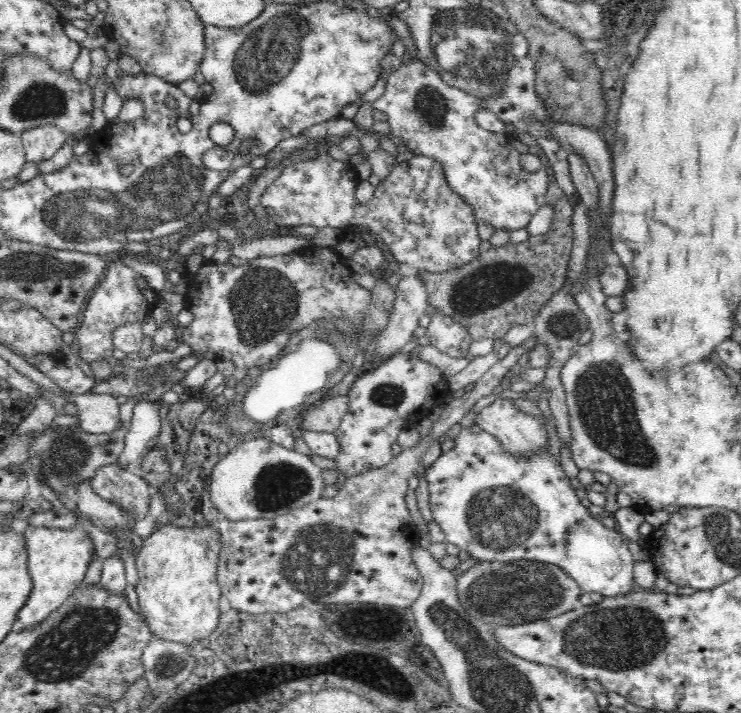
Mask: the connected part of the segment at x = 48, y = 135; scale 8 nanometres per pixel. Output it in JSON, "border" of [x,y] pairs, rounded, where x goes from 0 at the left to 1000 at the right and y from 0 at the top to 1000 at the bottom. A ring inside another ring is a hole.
{"border":[[[72,174],[42,180],[28,188],[34,217],[38,227],[54,230],[67,224],[88,199],[94,199],[94,192],[76,180]]]}

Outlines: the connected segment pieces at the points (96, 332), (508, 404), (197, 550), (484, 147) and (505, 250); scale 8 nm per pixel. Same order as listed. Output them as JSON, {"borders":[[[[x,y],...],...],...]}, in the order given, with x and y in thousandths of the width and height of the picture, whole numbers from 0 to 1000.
{"borders":[[[[157,362],[143,373],[143,381],[132,401],[126,407],[117,422],[117,429],[111,443],[111,454],[101,467],[107,477],[105,499],[120,511],[127,506],[143,505],[151,499],[155,489],[152,466],[167,454],[192,454],[201,446],[204,436],[211,429],[211,412],[196,396],[193,387],[186,384],[177,373],[171,373]]],[[[690,558],[669,560],[642,579],[640,595],[669,613],[683,633],[694,638],[717,638],[738,630],[740,607],[730,585],[710,581],[702,576]]],[[[221,734],[193,757],[182,780],[188,808],[182,827],[189,856],[211,893],[259,906],[290,885],[298,863],[293,794],[300,769],[300,756],[286,735]]],[[[548,80],[537,98],[530,97],[524,107],[518,135],[513,135],[501,147],[505,154],[521,157],[529,191],[541,194],[555,213],[583,220],[596,229],[601,252],[617,275],[637,289],[644,314],[661,313],[668,324],[671,320],[682,320],[687,325],[711,321],[718,303],[738,286],[738,245],[733,238],[707,238],[702,231],[703,215],[691,203],[690,191],[653,182],[642,171],[641,160],[650,151],[649,142],[634,130],[605,121],[588,100],[578,95],[578,91],[564,81]]],[[[762,273],[746,289],[750,292],[749,309],[740,327],[734,330],[717,331],[709,339],[698,342],[691,342],[687,338],[680,345],[664,346],[632,370],[602,381],[565,380],[565,388],[576,410],[579,429],[621,453],[634,467],[638,477],[645,478],[652,474],[664,474],[669,480],[677,478],[683,466],[691,459],[718,456],[733,426],[737,426],[745,418],[745,412],[761,401],[773,351],[772,306],[775,290],[769,288],[769,282]]]]}

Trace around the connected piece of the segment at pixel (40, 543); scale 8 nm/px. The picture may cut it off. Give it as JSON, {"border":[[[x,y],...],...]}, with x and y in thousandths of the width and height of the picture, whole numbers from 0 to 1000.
{"border":[[[38,738],[32,743],[32,757],[38,773],[38,802],[43,809],[43,830],[35,847],[27,854],[16,885],[42,882],[62,870],[70,857],[111,819],[120,802],[119,791],[127,780],[127,759],[108,738],[96,742]]]}

